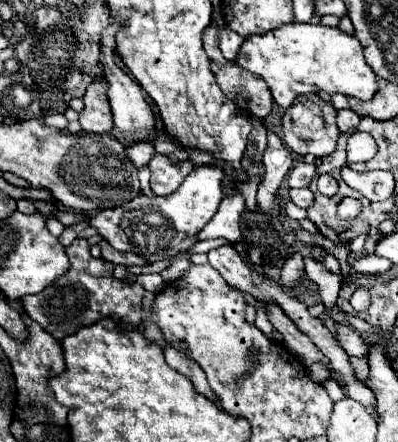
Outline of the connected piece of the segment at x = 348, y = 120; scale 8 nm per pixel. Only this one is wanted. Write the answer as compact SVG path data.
M337 111L337 127L341 133L351 131L359 123L359 119L361 117L357 117L353 111Z

